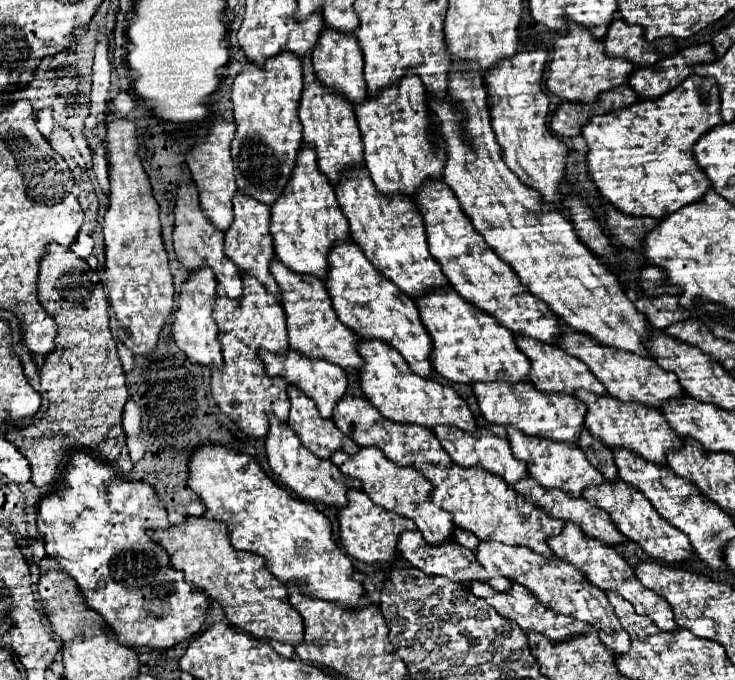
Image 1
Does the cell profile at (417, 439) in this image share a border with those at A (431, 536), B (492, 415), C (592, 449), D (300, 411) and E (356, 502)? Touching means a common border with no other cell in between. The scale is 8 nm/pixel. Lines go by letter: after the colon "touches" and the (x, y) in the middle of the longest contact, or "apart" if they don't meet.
A: touches (386, 457)
B: apart
C: apart
D: touches (344, 433)
E: apart

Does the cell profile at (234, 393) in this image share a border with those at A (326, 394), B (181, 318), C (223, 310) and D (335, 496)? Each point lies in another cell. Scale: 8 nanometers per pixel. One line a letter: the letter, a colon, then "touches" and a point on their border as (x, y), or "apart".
A: touches (265, 370)
B: touches (221, 351)
C: touches (233, 335)
D: touches (268, 422)

